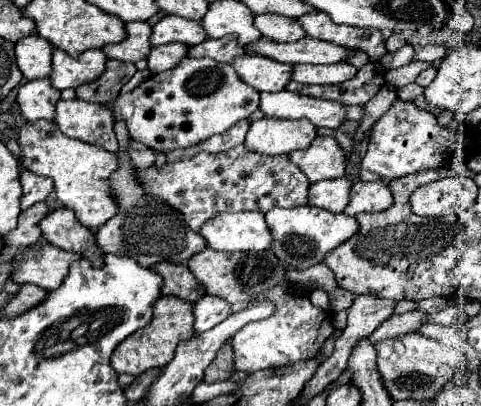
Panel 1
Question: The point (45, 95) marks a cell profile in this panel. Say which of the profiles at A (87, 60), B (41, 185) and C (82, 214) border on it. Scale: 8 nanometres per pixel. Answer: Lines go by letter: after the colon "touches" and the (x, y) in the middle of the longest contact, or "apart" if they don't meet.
A: touches (52, 85)
B: apart
C: touches (40, 119)

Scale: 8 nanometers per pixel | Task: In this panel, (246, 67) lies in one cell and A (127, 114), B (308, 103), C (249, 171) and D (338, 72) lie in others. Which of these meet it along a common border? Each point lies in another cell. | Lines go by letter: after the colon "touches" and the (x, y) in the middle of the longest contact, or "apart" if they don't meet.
A: touches (241, 79)
B: touches (272, 91)
C: apart
D: touches (291, 72)

